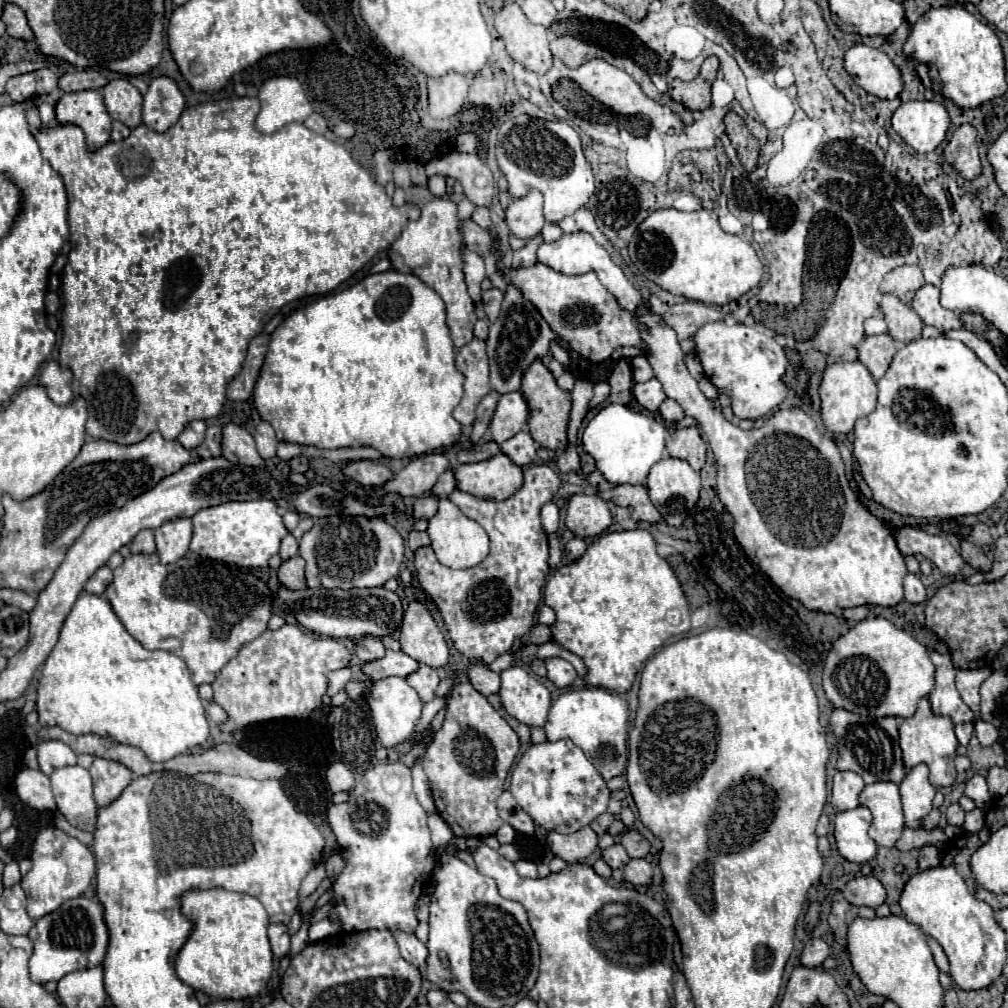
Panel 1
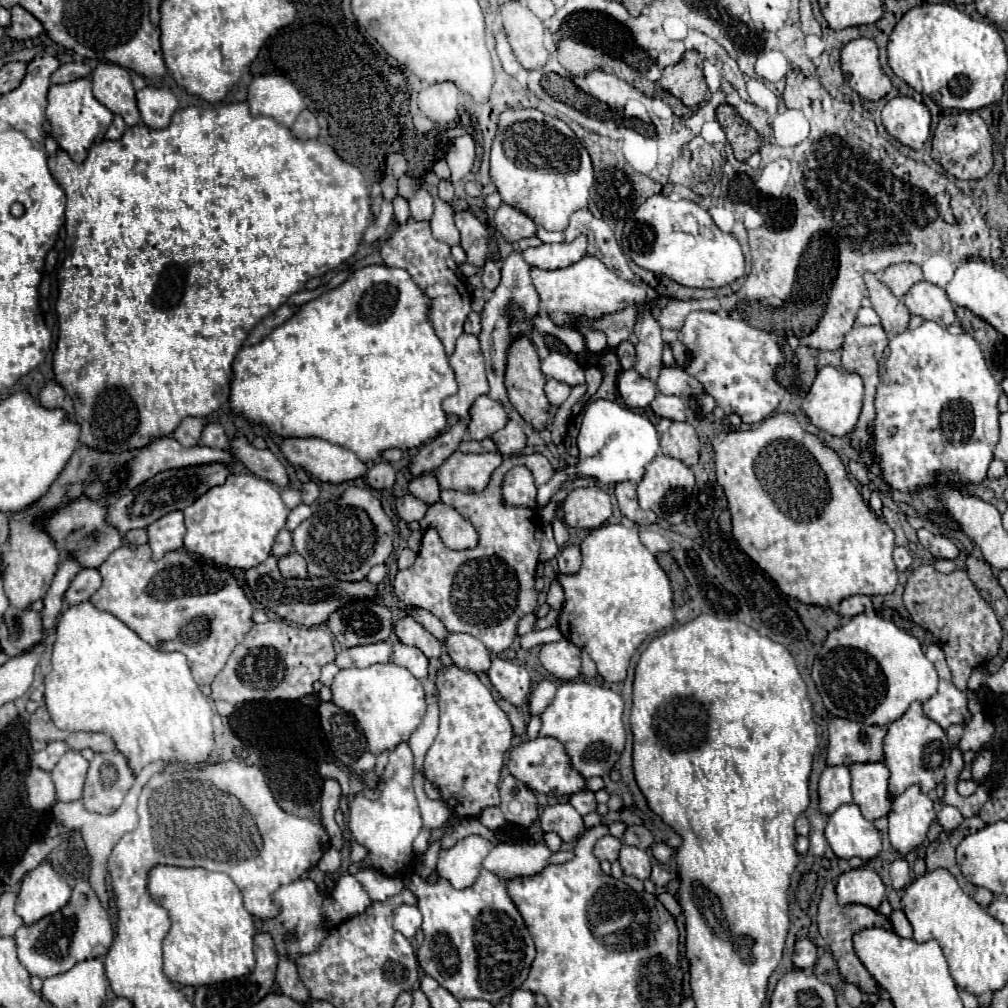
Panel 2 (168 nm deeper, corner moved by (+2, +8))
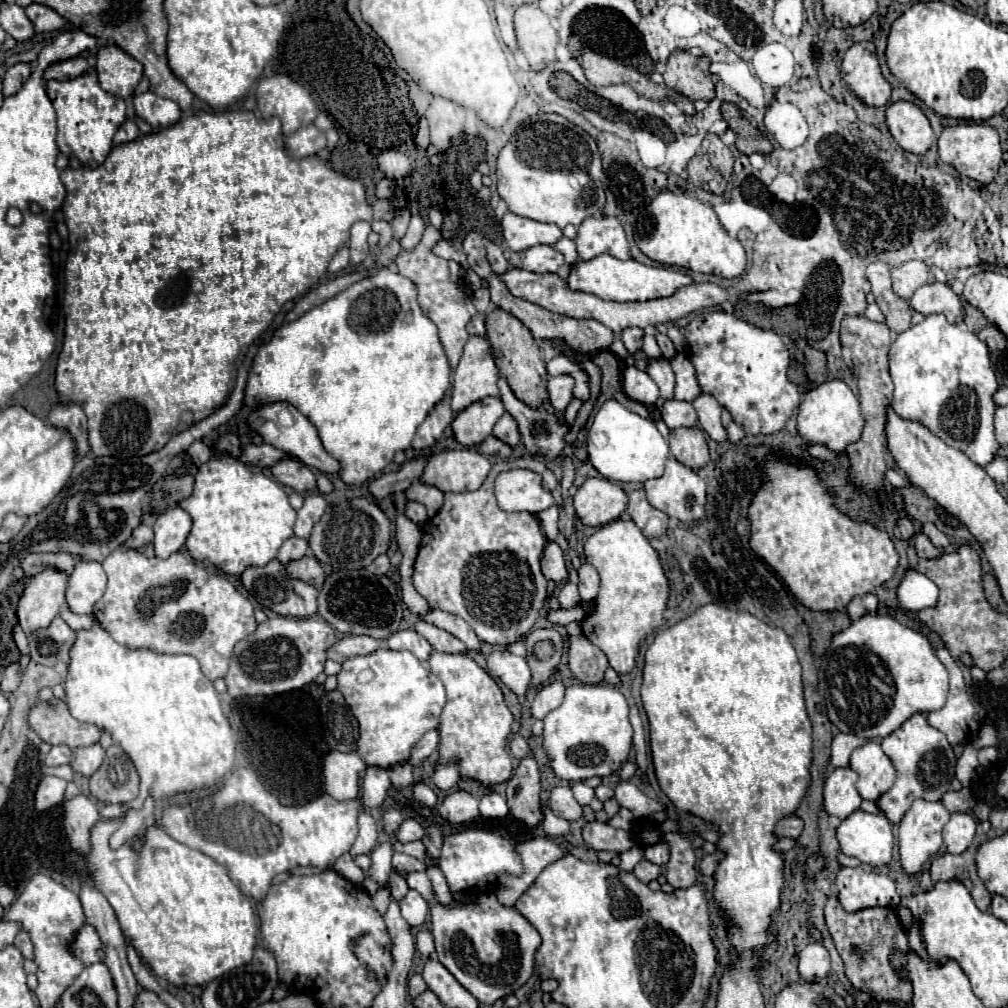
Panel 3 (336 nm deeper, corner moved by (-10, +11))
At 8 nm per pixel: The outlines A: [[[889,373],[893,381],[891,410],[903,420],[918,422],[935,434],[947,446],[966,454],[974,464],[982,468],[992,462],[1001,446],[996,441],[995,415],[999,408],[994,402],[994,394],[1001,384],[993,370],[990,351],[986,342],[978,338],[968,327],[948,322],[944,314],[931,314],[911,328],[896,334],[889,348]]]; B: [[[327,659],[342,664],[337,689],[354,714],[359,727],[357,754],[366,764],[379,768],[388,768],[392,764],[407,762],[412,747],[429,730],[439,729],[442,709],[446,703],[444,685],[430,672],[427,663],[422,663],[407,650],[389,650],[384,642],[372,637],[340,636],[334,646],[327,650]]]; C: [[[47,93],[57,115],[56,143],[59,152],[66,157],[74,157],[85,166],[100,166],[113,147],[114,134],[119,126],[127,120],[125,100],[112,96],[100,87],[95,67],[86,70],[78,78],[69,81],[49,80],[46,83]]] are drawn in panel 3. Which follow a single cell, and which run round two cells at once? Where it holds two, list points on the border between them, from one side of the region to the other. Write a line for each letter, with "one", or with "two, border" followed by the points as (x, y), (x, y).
A: one
B: two, border (384, 646), (366, 655), (350, 657), (342, 664)
C: one

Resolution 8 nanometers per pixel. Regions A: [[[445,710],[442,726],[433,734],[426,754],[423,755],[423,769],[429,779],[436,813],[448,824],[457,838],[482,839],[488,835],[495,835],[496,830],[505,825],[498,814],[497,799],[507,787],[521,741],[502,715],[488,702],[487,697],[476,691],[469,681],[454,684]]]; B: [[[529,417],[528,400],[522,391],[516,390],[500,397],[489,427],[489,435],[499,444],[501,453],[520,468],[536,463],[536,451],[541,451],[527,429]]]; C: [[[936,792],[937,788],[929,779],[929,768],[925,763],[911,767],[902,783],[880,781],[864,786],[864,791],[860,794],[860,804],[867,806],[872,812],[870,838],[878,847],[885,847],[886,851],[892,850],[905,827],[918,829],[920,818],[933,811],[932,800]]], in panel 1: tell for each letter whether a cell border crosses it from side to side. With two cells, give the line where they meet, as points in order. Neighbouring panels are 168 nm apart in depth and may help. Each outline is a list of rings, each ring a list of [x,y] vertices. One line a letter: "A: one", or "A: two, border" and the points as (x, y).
A: one
B: two, border (526, 429), (519, 430), (499, 444)
C: two, border (899, 784), (898, 791), (905, 826)

